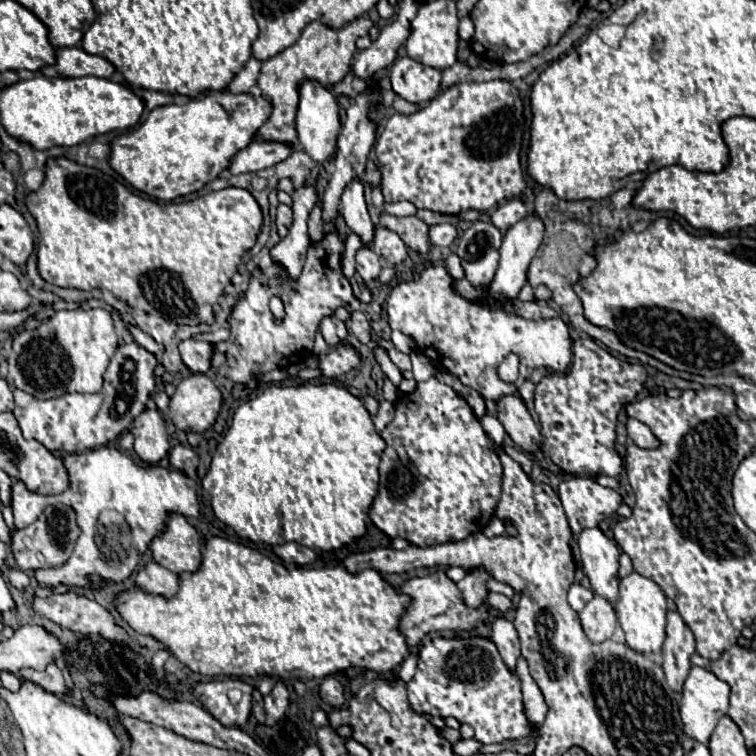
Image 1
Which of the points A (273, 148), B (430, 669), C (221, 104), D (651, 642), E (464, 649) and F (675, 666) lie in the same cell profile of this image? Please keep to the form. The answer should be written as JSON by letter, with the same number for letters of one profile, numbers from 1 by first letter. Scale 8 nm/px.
{"A":1,"B":2,"C":3,"D":4,"E":2,"F":5}

